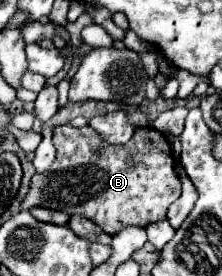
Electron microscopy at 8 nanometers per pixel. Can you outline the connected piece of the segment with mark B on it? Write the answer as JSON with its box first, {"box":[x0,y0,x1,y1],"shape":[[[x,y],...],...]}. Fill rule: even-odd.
{"box":[21,124,181,234],"shape":[[[69,124],[57,126],[53,134],[53,146],[57,148],[57,158],[51,164],[51,168],[45,174],[35,174],[31,178],[31,188],[21,202],[21,210],[31,210],[35,206],[45,206],[51,210],[81,214],[99,224],[107,234],[115,234],[125,226],[149,226],[153,222],[159,222],[165,218],[167,208],[179,198],[181,194],[181,182],[175,172],[173,154],[167,138],[157,132],[155,128],[137,128],[133,138],[123,146],[111,146],[103,142],[97,132],[93,132],[91,126],[73,128]]]}

